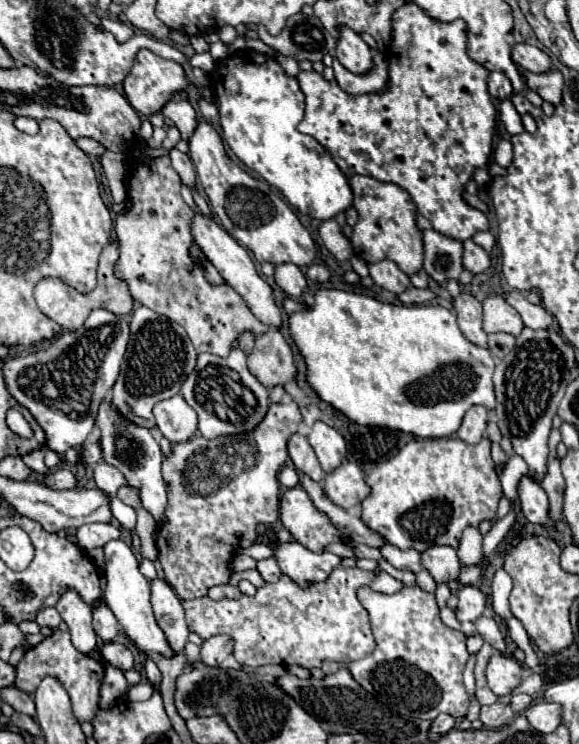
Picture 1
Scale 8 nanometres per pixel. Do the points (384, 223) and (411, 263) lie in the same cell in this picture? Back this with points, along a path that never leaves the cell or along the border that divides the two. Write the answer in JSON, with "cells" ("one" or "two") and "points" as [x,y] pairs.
{"cells":"one","points":[[397,242]]}

